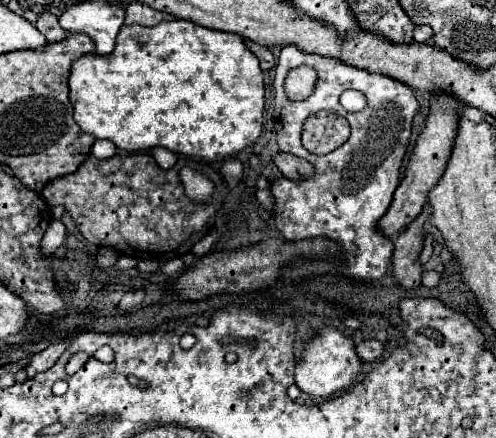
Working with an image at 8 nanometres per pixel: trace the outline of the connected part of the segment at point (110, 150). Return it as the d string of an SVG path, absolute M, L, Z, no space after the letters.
M96 141L94 145L92 145L92 155L96 157L96 159L110 159L110 157L114 157L118 153L118 149L114 147L114 143L110 143L110 141Z

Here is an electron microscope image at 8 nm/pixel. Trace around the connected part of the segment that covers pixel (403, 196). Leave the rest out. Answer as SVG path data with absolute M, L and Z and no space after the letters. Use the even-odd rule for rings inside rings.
M432 95L430 115L426 119L422 135L418 137L416 149L414 149L412 159L410 159L410 163L406 167L406 173L404 173L404 179L400 181L400 185L394 193L394 201L392 201L390 209L378 221L378 231L384 233L386 237L392 237L392 235L404 231L418 217L418 213L422 211L422 207L428 199L430 189L442 177L442 171L446 169L446 163L448 163L448 157L450 157L450 147L454 143L456 129L458 129L458 107L462 107L462 103L456 101L450 95Z

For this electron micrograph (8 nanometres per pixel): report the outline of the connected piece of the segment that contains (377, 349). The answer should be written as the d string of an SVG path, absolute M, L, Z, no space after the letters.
M375 339L364 340L356 345L356 353L358 353L358 357L364 363L372 363L372 361L376 361L376 359L382 357L384 347L382 347L382 343L378 343Z

